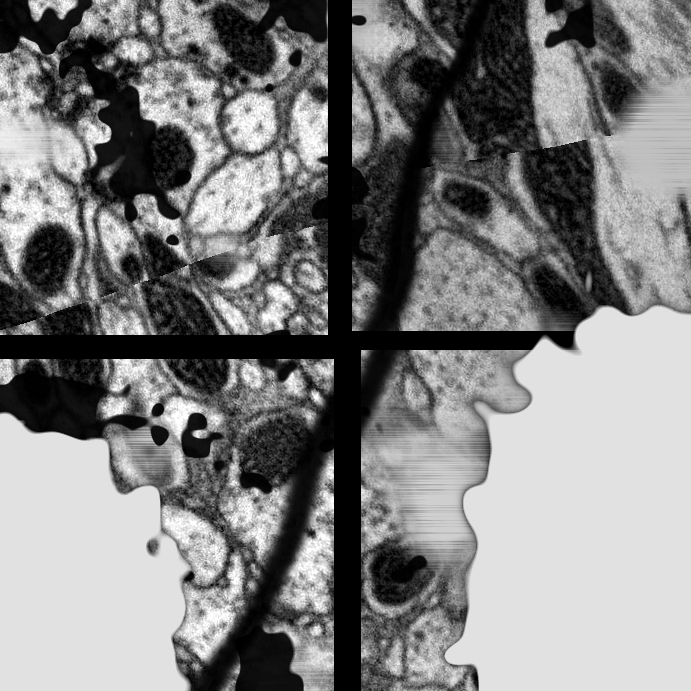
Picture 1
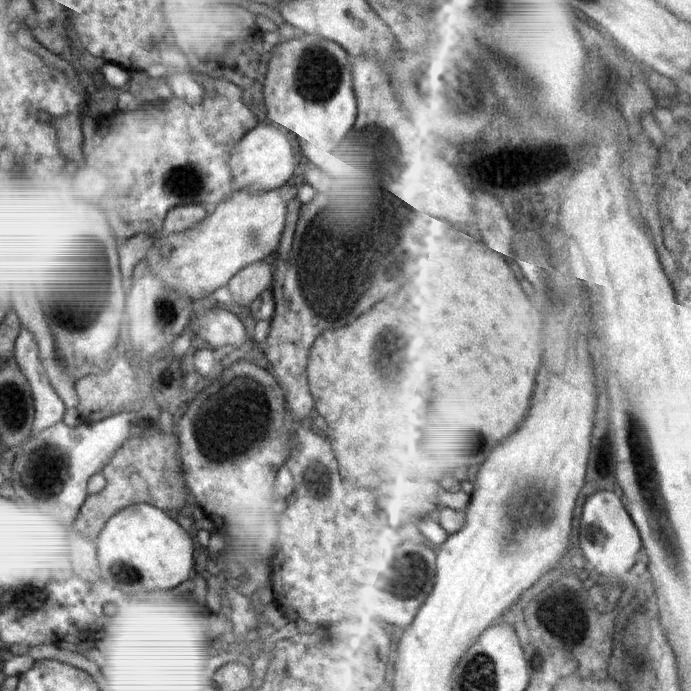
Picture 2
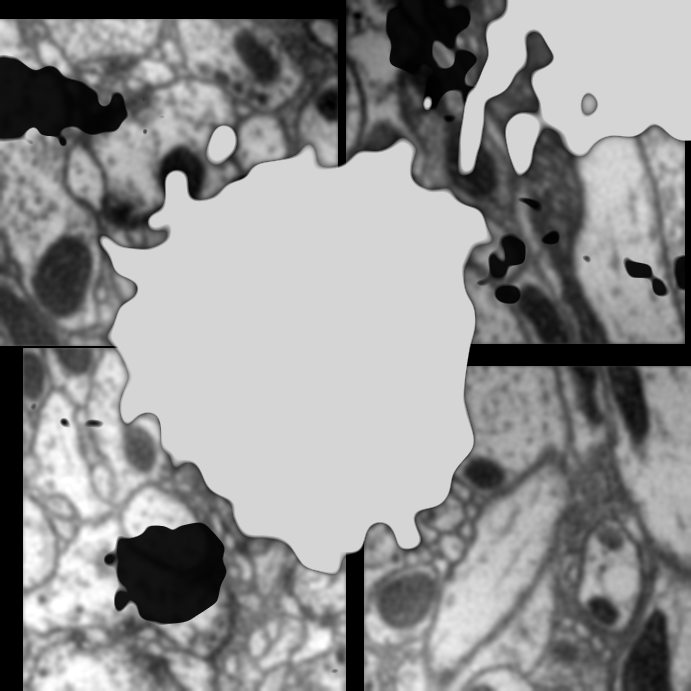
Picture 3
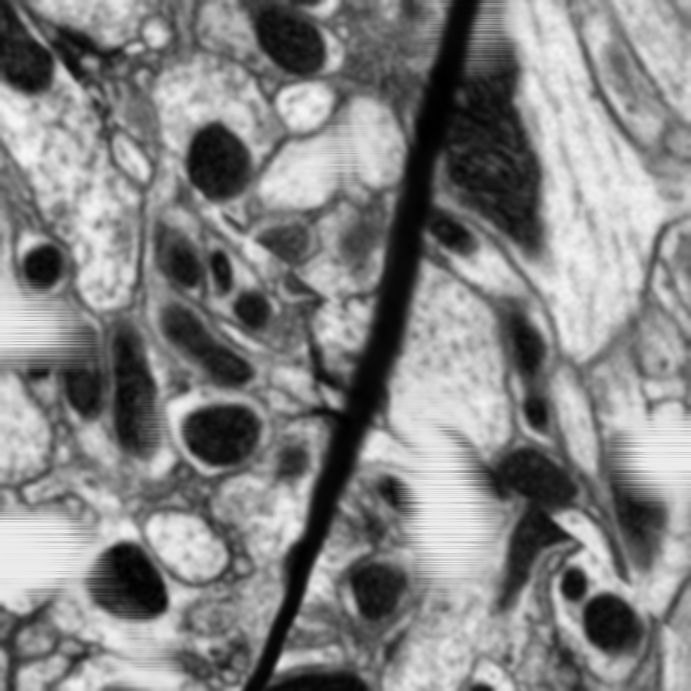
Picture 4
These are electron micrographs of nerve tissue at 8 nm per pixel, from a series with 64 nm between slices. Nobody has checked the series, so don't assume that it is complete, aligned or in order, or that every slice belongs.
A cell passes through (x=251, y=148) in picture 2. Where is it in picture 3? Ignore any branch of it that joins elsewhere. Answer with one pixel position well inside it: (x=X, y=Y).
(x=262, y=148)

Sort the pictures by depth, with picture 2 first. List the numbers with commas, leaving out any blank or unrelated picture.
2, 3, 1, 4

